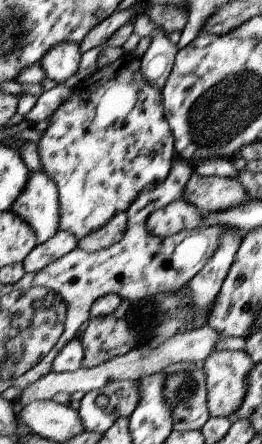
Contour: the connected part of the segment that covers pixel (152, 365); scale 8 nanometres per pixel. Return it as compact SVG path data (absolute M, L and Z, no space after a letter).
M206 325L200 329L187 329L184 333L176 333L176 336L164 341L158 347L136 347L124 355L115 357L90 369L80 368L72 372L53 372L51 370L42 379L36 381L35 384L24 389L21 395L17 397L17 402L26 407L30 403L34 403L34 401L51 400L58 392L72 394L76 393L76 391L82 391L85 394L92 390L98 391L118 381L135 381L142 379L142 377L148 377L148 375L154 375L156 372L162 371L165 366L180 361L189 361L200 365L211 355L214 345L222 338L218 331L210 329L210 326Z

